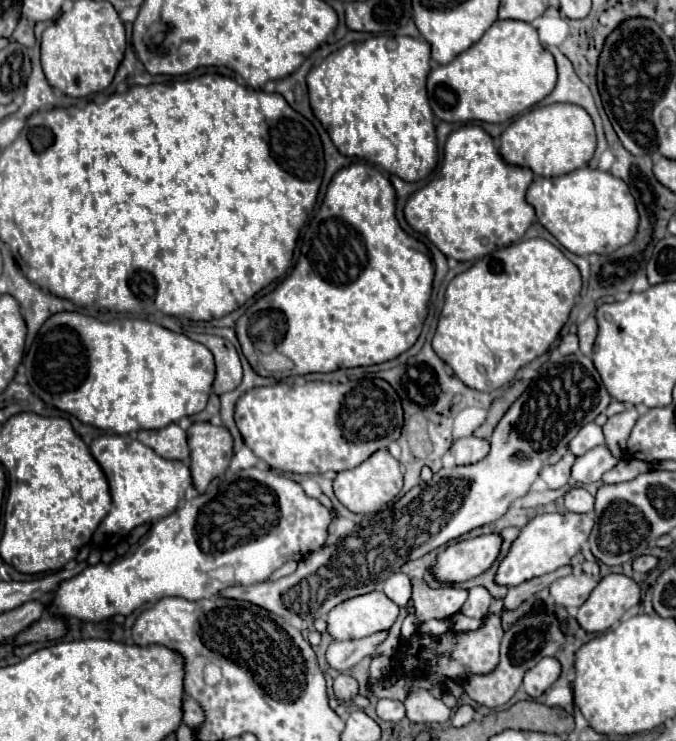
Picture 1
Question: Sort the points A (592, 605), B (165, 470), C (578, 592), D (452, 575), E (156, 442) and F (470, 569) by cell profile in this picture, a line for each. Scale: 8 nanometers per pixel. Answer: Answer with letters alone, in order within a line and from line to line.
A
B
C
D F
E

